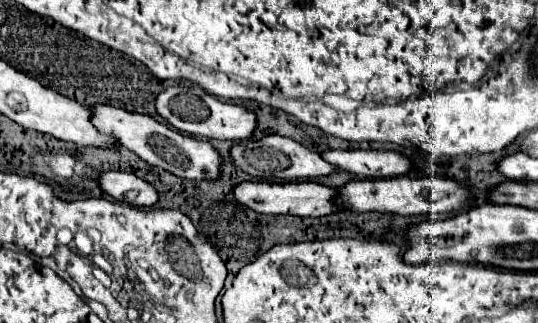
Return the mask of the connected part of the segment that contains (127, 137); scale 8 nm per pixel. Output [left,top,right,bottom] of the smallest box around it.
[94,106,222,180]

